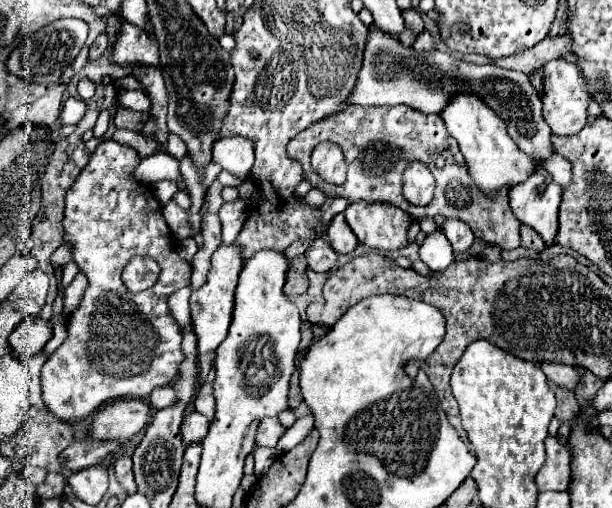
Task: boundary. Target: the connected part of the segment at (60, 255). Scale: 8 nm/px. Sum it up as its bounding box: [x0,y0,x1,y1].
[50,243,72,265]

